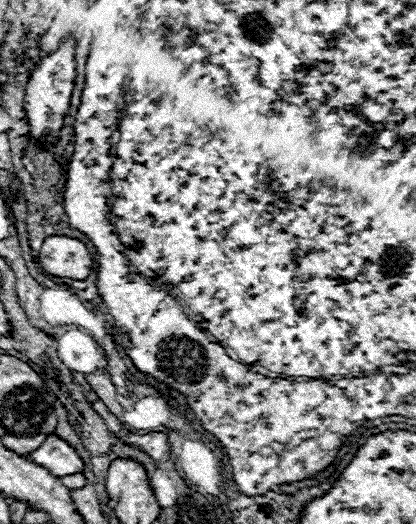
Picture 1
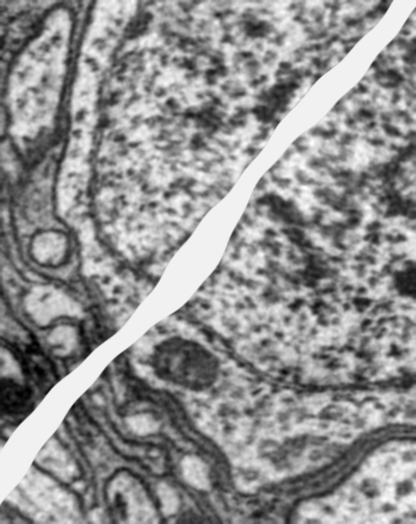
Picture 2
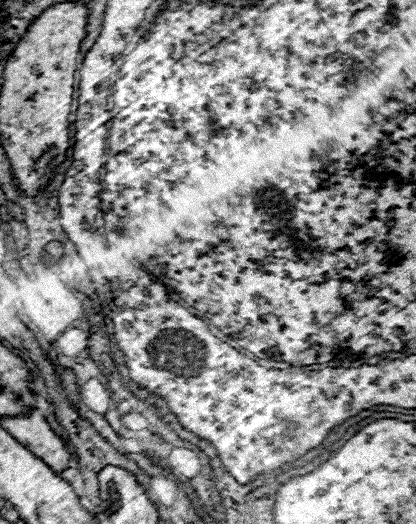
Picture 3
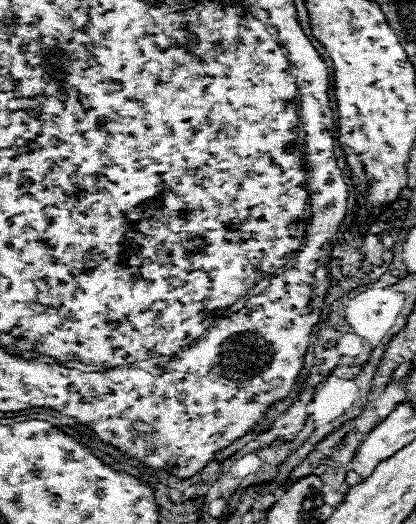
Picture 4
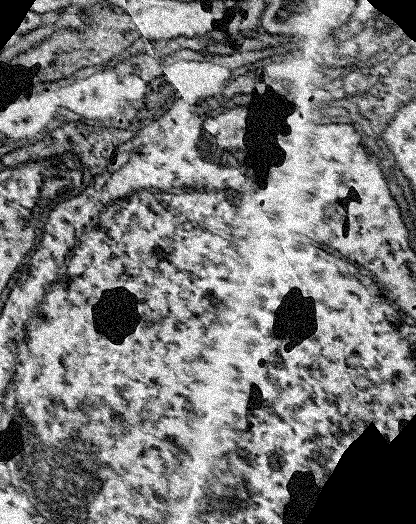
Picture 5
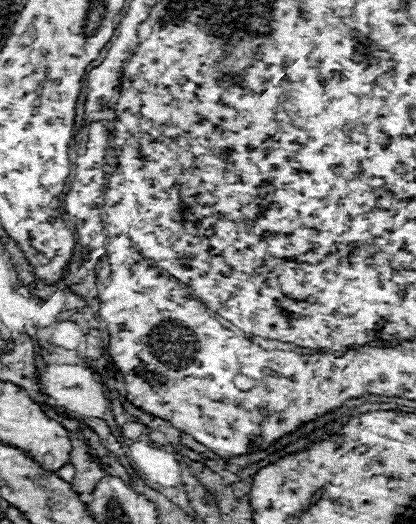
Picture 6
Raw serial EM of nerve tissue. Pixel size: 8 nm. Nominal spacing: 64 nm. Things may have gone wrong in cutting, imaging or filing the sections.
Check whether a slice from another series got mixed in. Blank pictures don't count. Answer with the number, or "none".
none

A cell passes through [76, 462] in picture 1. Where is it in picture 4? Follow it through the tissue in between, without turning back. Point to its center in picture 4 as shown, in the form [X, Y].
[401, 426]

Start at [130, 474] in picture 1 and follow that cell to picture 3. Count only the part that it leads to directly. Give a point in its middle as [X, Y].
[133, 516]

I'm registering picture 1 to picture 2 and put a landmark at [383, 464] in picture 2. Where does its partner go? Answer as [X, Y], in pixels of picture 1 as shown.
[373, 454]

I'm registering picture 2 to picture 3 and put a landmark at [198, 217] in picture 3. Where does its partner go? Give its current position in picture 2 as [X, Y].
[179, 210]

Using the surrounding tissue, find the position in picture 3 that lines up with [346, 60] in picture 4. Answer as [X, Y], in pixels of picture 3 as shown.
[64, 63]

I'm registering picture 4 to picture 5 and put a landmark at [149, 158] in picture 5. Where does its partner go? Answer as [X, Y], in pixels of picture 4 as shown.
[298, 296]

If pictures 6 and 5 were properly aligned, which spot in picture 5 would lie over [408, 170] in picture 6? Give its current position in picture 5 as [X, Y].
[299, 438]

